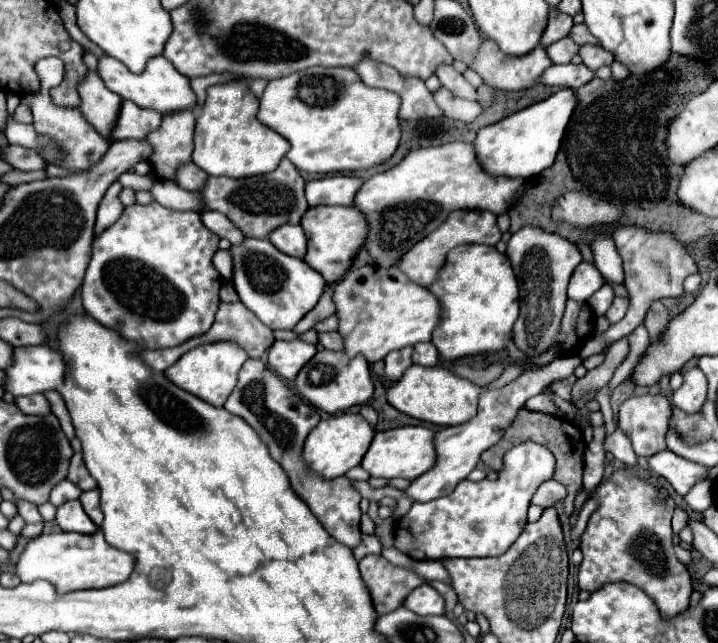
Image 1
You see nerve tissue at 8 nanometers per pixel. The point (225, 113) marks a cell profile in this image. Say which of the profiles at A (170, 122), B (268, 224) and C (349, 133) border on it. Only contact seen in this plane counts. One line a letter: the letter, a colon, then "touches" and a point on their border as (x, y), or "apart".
A: touches (193, 136)
B: touches (247, 176)
C: touches (271, 128)

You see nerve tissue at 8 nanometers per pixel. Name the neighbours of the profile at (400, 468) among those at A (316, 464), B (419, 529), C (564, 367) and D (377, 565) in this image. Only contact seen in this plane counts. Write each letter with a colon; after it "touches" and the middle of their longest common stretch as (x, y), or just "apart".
A: touches (367, 448)
B: apart
C: touches (434, 461)
D: apart

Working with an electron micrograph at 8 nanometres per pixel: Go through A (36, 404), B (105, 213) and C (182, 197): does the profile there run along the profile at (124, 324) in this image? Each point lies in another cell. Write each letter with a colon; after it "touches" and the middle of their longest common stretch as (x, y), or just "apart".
A: apart
B: touches (112, 223)
C: touches (175, 209)

